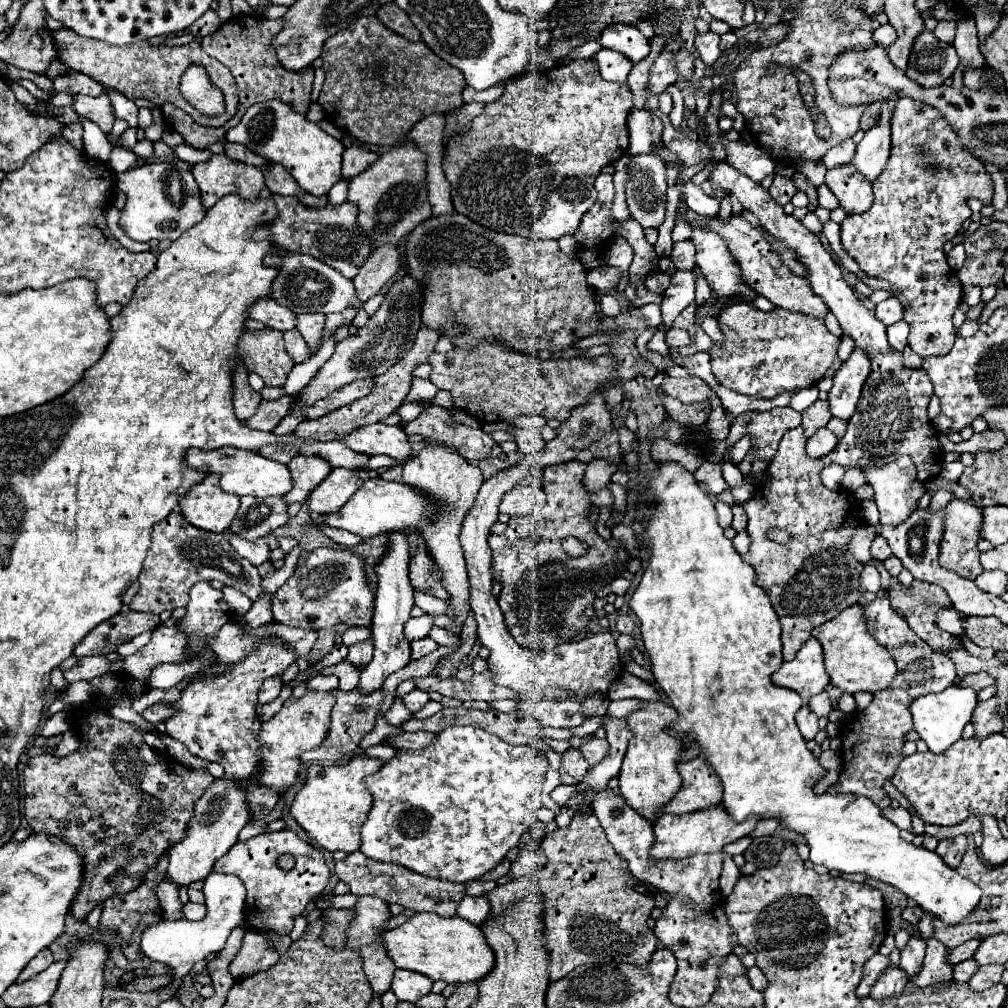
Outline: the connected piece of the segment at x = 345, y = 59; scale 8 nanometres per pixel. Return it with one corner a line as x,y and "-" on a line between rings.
363,16
345,32
329,38
321,62
325,84
319,104
325,110
325,118
365,144
395,146
429,114
455,110
455,106
463,104
463,76
429,52
423,42
401,38
383,26
377,16

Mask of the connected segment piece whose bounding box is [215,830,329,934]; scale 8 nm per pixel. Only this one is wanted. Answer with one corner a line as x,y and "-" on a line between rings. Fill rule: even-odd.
293,830
265,832
245,842
237,842
221,860
217,860
215,872
231,872
243,880
247,888
249,926
267,934
271,932
289,934
289,930
293,928
293,920
301,916
307,902
317,898
329,882
329,868
321,850
301,840
-
281,854
295,856
293,870
281,870
277,866

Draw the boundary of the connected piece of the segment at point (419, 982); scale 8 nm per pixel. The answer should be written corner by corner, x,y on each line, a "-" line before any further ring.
395,970
391,990
395,992
397,1000
417,1002
419,998
431,992
431,986
433,986
433,980
429,976
423,976
411,970

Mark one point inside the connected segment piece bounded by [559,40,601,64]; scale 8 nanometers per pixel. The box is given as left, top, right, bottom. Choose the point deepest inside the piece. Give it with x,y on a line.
589,49

